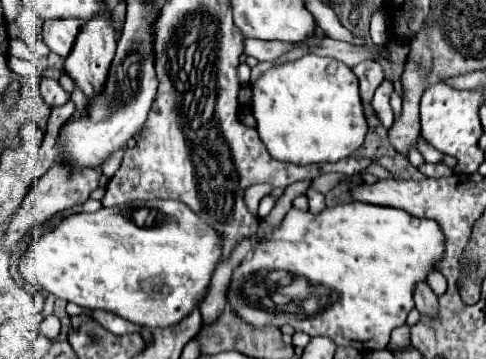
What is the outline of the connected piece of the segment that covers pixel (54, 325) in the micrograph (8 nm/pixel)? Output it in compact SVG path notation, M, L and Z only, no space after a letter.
M55 315L45 317L43 323L39 325L39 333L43 333L43 337L47 337L47 339L55 339L59 335L59 329L61 329L61 323Z

